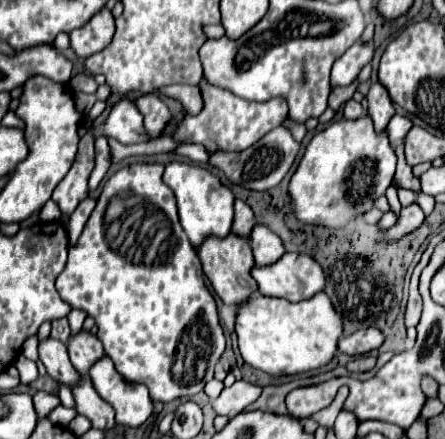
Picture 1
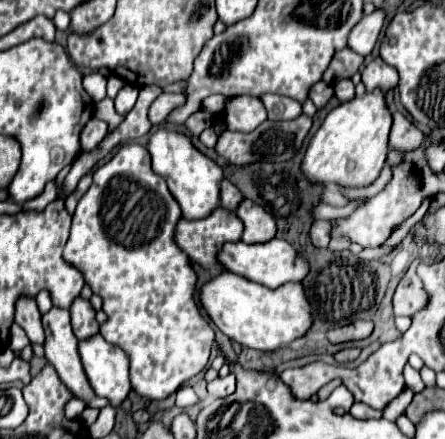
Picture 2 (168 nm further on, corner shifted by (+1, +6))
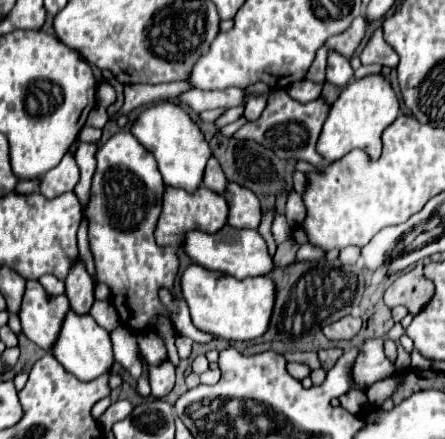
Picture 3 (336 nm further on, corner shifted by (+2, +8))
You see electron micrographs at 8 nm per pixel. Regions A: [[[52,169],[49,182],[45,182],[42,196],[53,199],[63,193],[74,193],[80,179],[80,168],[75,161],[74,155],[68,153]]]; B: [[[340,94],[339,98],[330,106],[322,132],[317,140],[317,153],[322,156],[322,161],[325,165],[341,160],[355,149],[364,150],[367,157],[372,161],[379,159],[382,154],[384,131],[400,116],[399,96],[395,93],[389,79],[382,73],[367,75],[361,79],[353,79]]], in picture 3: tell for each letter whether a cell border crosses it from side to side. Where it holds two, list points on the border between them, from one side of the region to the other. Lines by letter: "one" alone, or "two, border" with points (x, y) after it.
A: one
B: one

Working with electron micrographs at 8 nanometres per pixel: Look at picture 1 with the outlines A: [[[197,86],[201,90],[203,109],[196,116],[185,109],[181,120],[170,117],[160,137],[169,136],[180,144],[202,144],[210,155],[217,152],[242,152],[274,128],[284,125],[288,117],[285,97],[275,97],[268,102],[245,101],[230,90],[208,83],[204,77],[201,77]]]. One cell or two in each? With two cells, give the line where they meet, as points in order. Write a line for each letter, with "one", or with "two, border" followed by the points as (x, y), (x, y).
A: one

